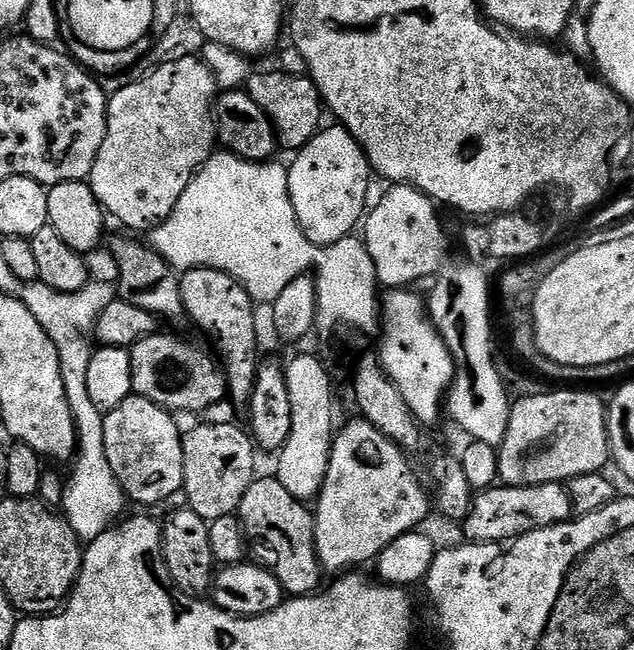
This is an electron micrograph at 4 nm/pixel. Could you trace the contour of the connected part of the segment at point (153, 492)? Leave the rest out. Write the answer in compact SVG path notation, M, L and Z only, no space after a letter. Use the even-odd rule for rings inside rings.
M135 394L126 398L122 406L104 417L104 441L106 442L106 462L114 470L116 481L122 486L125 497L136 504L160 504L171 501L175 492L184 486L184 446L182 428L176 425L177 417L165 408Z

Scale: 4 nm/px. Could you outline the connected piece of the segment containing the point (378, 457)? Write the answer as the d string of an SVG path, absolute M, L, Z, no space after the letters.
M355 418L344 429L335 433L330 462L326 478L320 487L320 494L314 501L314 519L316 522L316 556L325 573L344 574L355 569L356 564L375 561L381 550L390 546L394 538L402 534L415 532L434 508L427 487L420 485L414 469L408 465L409 457L403 448L399 448L390 438L386 438L370 421Z

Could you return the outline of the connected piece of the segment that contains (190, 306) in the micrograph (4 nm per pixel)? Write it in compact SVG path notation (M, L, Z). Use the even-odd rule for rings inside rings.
M190 268L180 276L180 293L187 319L193 320L216 347L215 355L223 367L231 399L247 401L252 395L258 367L254 302L248 296L247 290L224 272L213 268Z

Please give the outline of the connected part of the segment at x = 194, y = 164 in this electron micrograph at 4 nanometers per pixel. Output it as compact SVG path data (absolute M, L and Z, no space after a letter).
M187 56L163 64L150 75L110 96L106 138L102 138L102 150L98 150L98 158L94 158L90 183L92 193L111 219L113 216L118 223L136 232L147 233L157 228L172 213L174 206L178 206L178 198L182 198L186 186L190 186L200 167L217 147L214 119L217 95L216 83L203 60Z

